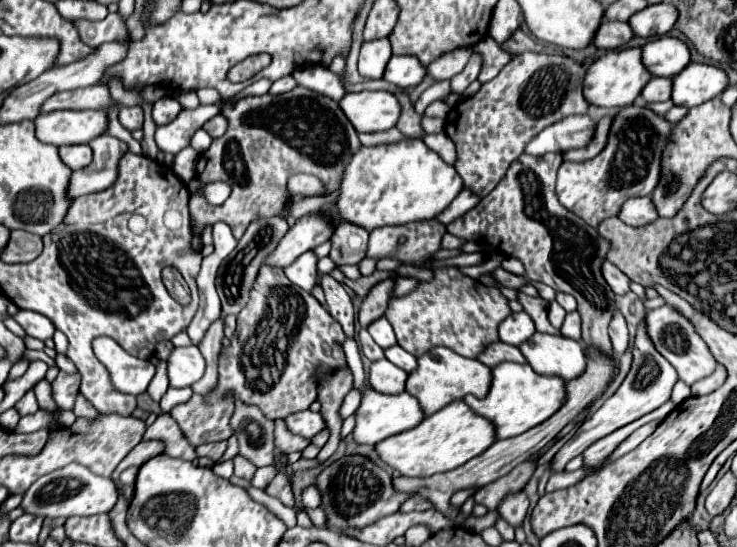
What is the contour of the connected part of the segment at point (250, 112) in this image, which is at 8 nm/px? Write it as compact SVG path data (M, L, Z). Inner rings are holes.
M302 85L284 95L266 93L262 97L246 97L236 105L226 105L222 115L228 119L228 131L214 139L210 149L198 157L196 173L200 183L226 181L232 185L232 193L222 205L210 205L204 201L202 193L192 193L190 217L198 237L202 237L206 225L228 221L236 239L240 240L254 217L288 215L296 201L306 199L304 195L288 191L288 179L296 173L316 175L324 183L326 193L338 191L350 157L362 147L356 129L350 125L340 105Z

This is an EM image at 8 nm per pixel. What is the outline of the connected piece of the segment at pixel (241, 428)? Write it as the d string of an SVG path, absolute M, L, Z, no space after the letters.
M236 401L230 425L238 435L240 455L254 461L258 467L274 463L274 421L268 419L256 405Z

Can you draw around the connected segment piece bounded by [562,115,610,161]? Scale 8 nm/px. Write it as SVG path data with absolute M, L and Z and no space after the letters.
M606 115L606 117L602 117L598 121L596 131L594 131L594 137L592 137L592 141L588 145L584 145L580 149L564 151L562 153L564 161L588 161L588 159L596 157L604 149L604 145L606 145L606 133L608 133L606 129L608 129L608 125L610 125L610 115Z

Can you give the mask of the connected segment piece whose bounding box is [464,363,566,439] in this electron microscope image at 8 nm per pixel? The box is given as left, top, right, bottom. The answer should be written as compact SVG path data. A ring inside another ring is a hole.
M506 363L492 369L492 387L484 399L478 397L464 397L464 401L482 417L490 419L500 439L510 439L516 435L526 433L534 425L544 423L550 419L564 403L566 403L566 381L556 375L538 375L530 365L520 363Z

